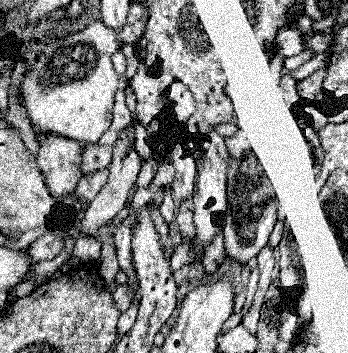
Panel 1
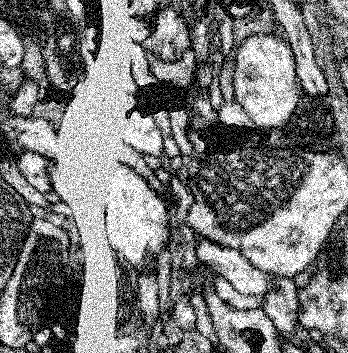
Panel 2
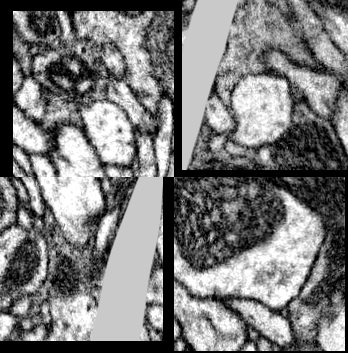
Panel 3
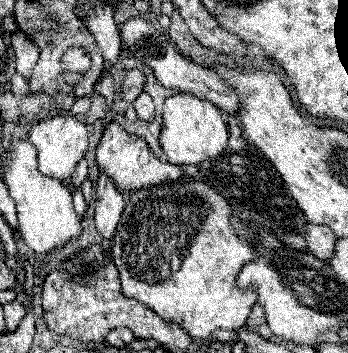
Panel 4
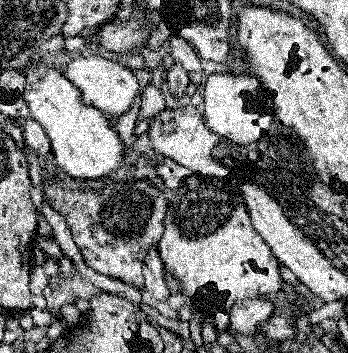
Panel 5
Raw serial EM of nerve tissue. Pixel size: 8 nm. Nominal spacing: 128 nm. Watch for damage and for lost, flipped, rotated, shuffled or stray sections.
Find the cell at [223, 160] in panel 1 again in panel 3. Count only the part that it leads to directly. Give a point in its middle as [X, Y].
[110, 130]

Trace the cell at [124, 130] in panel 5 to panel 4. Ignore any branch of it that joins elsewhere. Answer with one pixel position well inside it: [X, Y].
[80, 204]

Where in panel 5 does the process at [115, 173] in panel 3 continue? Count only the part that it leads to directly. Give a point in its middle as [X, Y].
[153, 102]

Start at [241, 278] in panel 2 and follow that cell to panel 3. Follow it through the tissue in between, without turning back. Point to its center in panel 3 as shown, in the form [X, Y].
[275, 328]

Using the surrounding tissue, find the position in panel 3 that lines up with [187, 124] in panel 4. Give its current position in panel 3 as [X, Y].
[251, 113]

